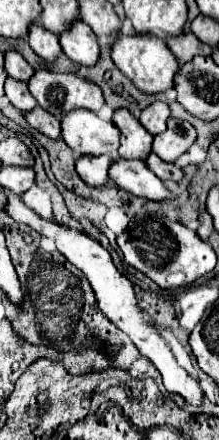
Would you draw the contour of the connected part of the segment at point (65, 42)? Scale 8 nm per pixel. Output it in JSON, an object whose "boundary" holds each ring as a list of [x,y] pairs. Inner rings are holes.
{"boundary":[[[83,21],[69,23],[69,31],[65,35],[59,35],[61,49],[65,55],[81,65],[93,65],[99,57],[99,45],[97,37],[91,31],[91,27]]]}

